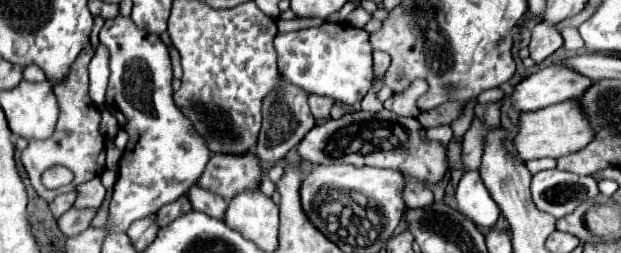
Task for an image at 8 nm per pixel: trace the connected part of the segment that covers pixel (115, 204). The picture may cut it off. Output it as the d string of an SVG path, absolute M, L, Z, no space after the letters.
M116 16L104 22L100 42L110 52L106 108L128 134L128 146L120 158L118 180L114 184L104 228L106 232L128 232L134 220L156 214L164 204L186 194L202 176L210 152L204 138L190 126L190 120L174 106L170 56L162 40L156 34L138 30L130 18Z

